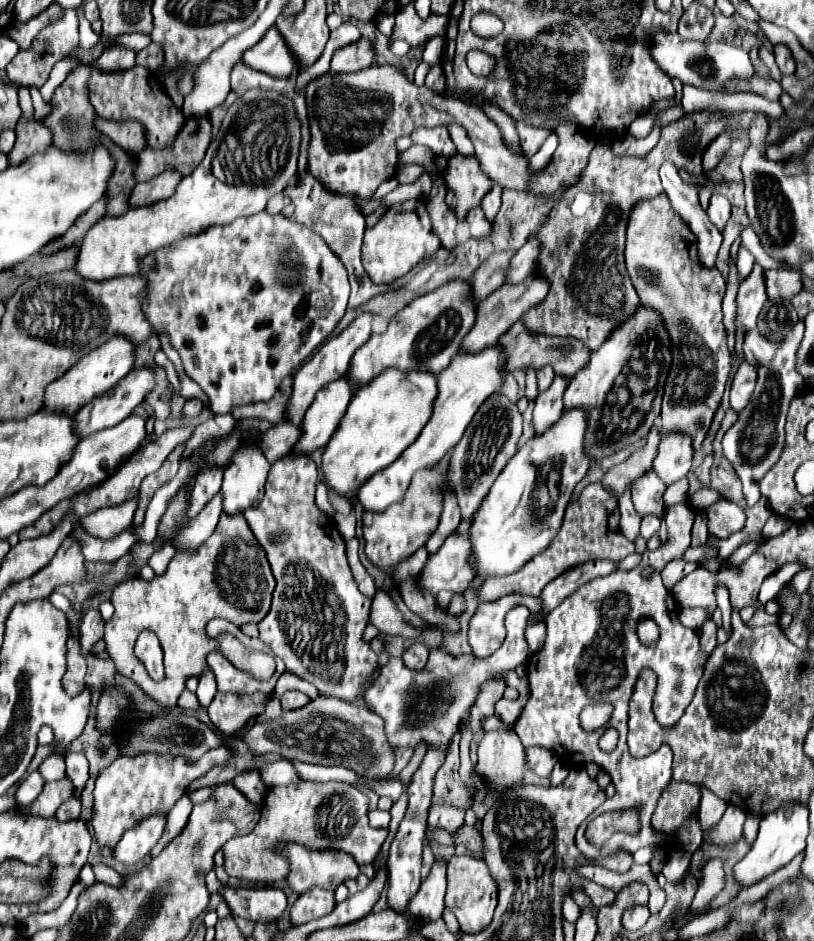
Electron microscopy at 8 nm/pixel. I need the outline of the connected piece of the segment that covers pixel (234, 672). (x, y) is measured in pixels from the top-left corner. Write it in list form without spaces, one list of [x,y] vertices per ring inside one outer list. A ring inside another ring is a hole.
[[[211,652],[207,656],[207,664],[211,666],[211,670],[217,676],[217,690],[235,692],[235,694],[253,694],[255,690],[261,690],[267,694],[273,692],[277,678],[285,670],[285,664],[281,662],[281,658],[275,658],[275,662],[277,662],[275,674],[269,680],[259,680],[259,678],[251,676],[249,672],[243,672],[243,670],[231,666],[231,662],[221,652]]]

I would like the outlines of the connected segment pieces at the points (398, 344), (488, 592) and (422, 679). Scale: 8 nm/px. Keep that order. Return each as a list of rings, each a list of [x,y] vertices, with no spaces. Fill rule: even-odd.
[[[453,280],[429,294],[415,298],[409,306],[399,310],[383,334],[373,334],[355,352],[345,378],[349,380],[351,388],[357,390],[369,384],[373,378],[377,378],[377,374],[381,374],[387,368],[399,368],[405,372],[425,370],[437,376],[441,370],[445,370],[445,366],[449,366],[453,354],[457,354],[459,350],[461,338],[471,330],[473,322],[475,302],[471,298],[469,282]]]
[[[601,482],[589,484],[581,492],[581,496],[567,506],[563,526],[557,538],[553,540],[553,544],[543,554],[527,562],[519,572],[505,578],[489,578],[487,582],[483,582],[477,590],[477,598],[481,602],[487,602],[487,600],[497,600],[501,596],[513,594],[513,592],[519,592],[525,596],[539,596],[547,582],[551,582],[553,578],[557,578],[559,574],[563,574],[565,570],[573,566],[579,566],[587,560],[613,560],[613,562],[623,560],[625,556],[635,552],[635,546],[617,530],[617,526],[619,526],[619,504],[615,494],[607,490]]]
[[[523,604],[515,606],[507,614],[505,642],[489,658],[477,658],[473,654],[455,656],[443,648],[431,648],[425,670],[409,670],[401,662],[401,658],[391,658],[383,666],[381,678],[365,694],[365,702],[369,704],[369,708],[385,722],[385,736],[389,746],[393,746],[393,750],[397,750],[399,746],[415,750],[419,744],[423,744],[427,750],[429,746],[441,746],[441,750],[447,752],[461,718],[475,704],[483,682],[495,680],[499,672],[517,668],[519,664],[529,662],[529,658],[533,656],[525,642],[527,618],[529,608]]]

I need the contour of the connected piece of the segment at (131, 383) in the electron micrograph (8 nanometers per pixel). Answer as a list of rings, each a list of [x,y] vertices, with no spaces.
[[[149,370],[129,372],[113,390],[97,396],[93,402],[77,412],[77,434],[81,438],[125,420],[153,388],[153,374]]]

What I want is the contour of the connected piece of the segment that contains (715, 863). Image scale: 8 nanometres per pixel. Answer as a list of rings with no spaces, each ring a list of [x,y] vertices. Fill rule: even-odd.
[[[711,860],[711,862],[707,862],[707,866],[703,868],[703,880],[701,880],[699,890],[697,890],[695,898],[693,898],[691,908],[693,908],[695,912],[705,910],[705,904],[721,890],[723,880],[725,880],[723,862],[721,862],[721,860]]]

